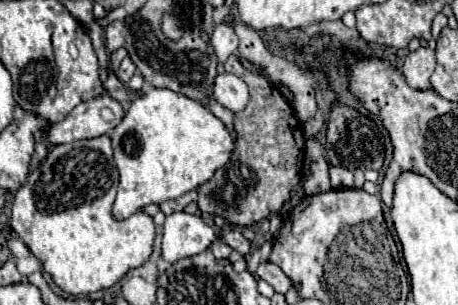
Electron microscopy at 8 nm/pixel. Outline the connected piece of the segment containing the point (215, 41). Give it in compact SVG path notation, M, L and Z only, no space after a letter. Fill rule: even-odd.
M225 23L217 25L213 29L213 35L211 35L209 41L211 41L211 47L213 47L219 63L225 63L229 55L237 53L239 39L237 39L237 35L235 35L235 31L233 31L231 25L225 25Z

